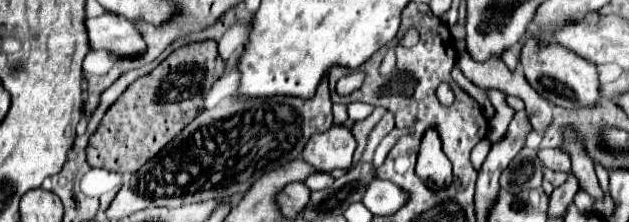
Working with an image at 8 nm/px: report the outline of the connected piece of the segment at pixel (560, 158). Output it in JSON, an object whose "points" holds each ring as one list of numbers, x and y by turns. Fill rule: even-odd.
{"points":[[540,149,540,161,552,171,570,171,570,157,560,149]]}

